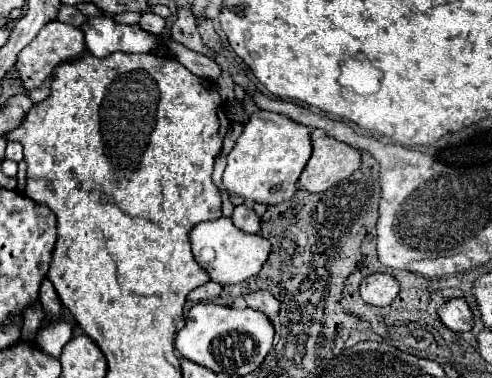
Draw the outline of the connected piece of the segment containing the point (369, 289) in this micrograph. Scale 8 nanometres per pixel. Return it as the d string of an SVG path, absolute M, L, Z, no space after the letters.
M372 274L362 280L360 296L372 306L388 306L400 292L400 284L392 274Z

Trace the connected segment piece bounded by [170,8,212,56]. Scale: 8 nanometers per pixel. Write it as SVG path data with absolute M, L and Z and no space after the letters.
M178 8L176 10L176 20L170 28L170 36L184 44L186 48L192 48L194 52L202 52L206 56L212 56L212 50L206 48L200 40L200 34L196 30L196 18L188 8Z

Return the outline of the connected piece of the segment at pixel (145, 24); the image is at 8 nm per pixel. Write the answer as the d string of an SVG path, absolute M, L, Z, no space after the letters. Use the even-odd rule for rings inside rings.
M146 12L146 14L140 18L138 26L140 26L142 30L146 30L146 32L152 32L152 34L162 34L162 32L164 32L164 18L156 16L154 12Z

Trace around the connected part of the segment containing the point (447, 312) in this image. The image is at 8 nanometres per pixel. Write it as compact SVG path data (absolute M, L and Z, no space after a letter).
M454 298L444 302L438 308L438 316L440 316L440 322L452 332L466 332L466 330L472 330L474 326L474 316L464 298Z

